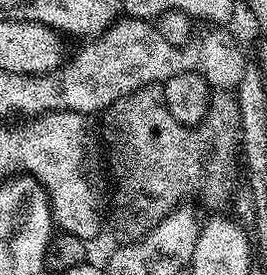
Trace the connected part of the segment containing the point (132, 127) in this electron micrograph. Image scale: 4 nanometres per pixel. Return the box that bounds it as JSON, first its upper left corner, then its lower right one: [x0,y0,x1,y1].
[100,84,242,243]

